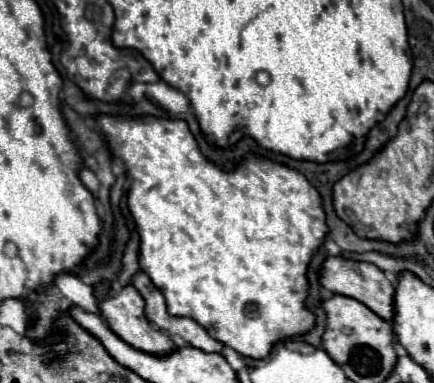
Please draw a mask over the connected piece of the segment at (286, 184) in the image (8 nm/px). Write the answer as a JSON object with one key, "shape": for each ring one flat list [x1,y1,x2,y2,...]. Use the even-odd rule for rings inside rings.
{"shape":[[99,116,97,124,101,126,101,132,109,140,109,146,113,148,115,156,125,160,129,168,129,178,133,180,133,186,129,190,129,210,133,214,133,220,139,228,141,236,141,270,153,280,153,284,161,290,161,294,167,300,167,310,173,316,187,316,193,318,197,324,201,324,215,340,223,342,225,346,233,348,235,352,263,360,271,354,273,346,279,340,287,340,293,336,307,334,313,330,315,314,307,308,305,300,309,296,309,282,307,282,307,270,313,260,313,254,319,250,319,246,325,242,329,228,325,222,325,210,321,204,319,192,307,182,303,174,299,174,293,168,287,168,283,164,273,164,261,158,251,156,247,162,243,162,235,172,221,172,217,166,205,160,201,154,193,134,189,132,187,124,183,120,165,120,165,118,111,118,111,116]]}

